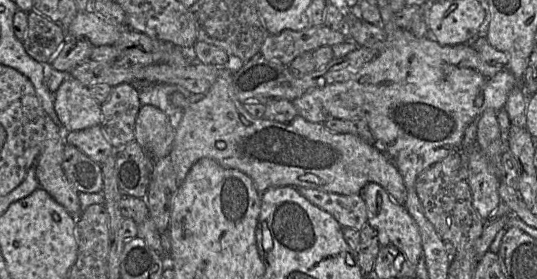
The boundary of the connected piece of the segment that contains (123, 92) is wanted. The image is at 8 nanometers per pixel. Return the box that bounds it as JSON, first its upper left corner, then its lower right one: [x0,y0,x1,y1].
[100,83,141,150]

